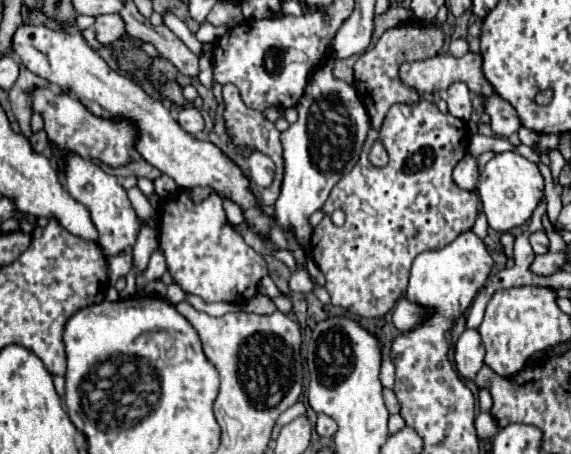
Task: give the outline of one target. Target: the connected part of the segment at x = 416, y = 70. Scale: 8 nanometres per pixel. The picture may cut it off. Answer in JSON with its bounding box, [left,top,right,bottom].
[401,52,495,96]

